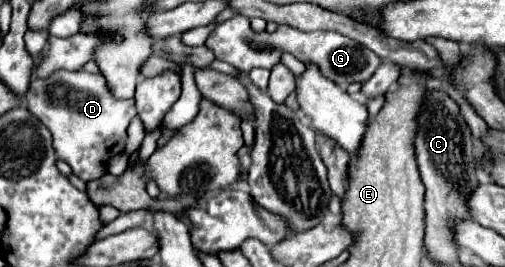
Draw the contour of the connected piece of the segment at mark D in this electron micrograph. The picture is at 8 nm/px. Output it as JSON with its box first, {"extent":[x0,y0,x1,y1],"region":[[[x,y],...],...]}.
{"extent":[24,70,136,182],"region":[[[56,70],[48,78],[34,78],[24,96],[24,106],[52,132],[58,158],[68,162],[72,172],[84,182],[106,174],[106,162],[124,150],[126,128],[136,116],[134,100],[114,100],[102,74],[84,70]]]}

